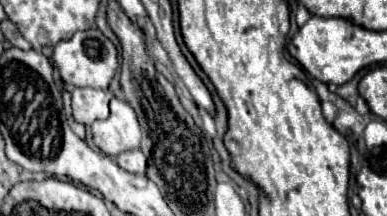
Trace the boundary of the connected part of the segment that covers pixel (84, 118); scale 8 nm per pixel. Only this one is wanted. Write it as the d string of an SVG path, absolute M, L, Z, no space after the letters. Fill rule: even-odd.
M73 88L71 106L73 118L85 126L109 116L109 96L99 88Z

